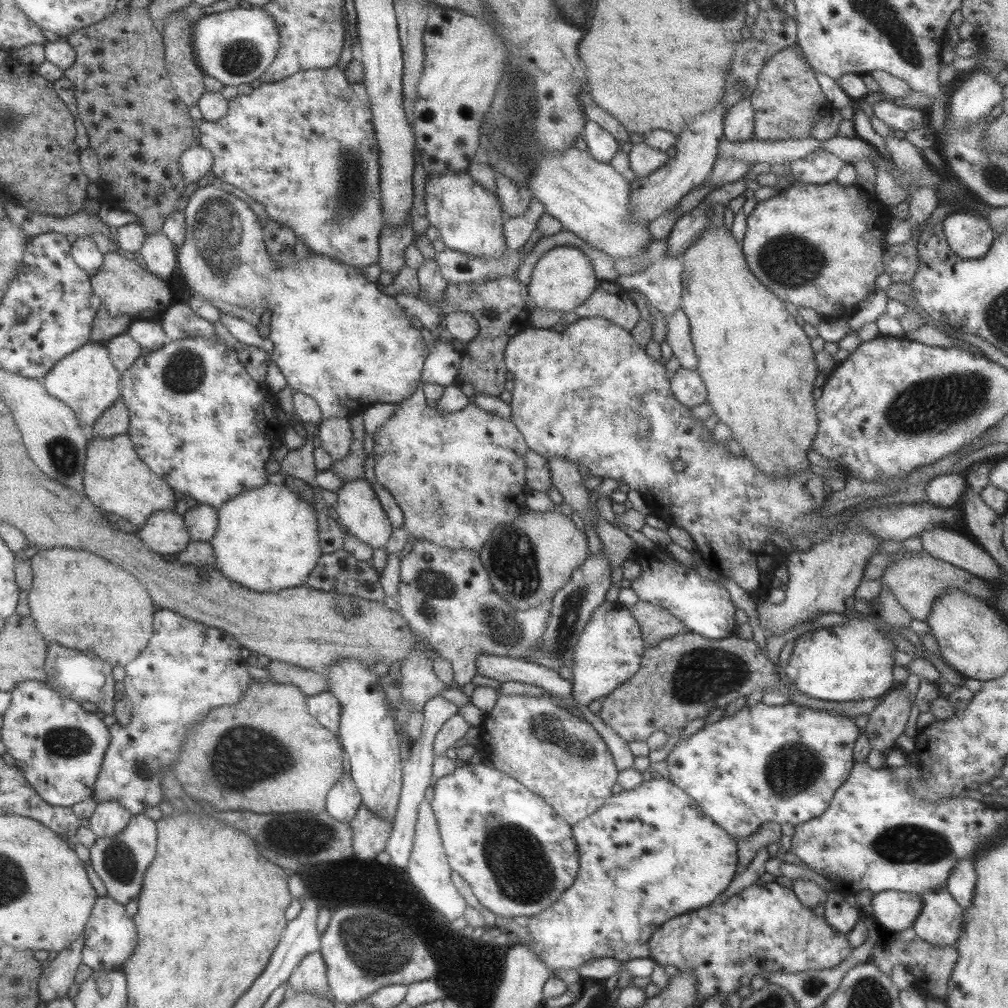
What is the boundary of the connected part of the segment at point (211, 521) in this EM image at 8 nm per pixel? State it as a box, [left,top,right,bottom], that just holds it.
[182,504,217,542]

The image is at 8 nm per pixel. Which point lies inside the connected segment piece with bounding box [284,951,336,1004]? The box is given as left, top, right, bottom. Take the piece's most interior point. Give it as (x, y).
(309, 975)

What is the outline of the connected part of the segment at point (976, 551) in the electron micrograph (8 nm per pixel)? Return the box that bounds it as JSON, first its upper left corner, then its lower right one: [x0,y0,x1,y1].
[917,528,1001,582]

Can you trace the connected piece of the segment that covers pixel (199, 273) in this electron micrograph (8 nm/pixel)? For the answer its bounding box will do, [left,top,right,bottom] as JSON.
[176,184,429,420]

